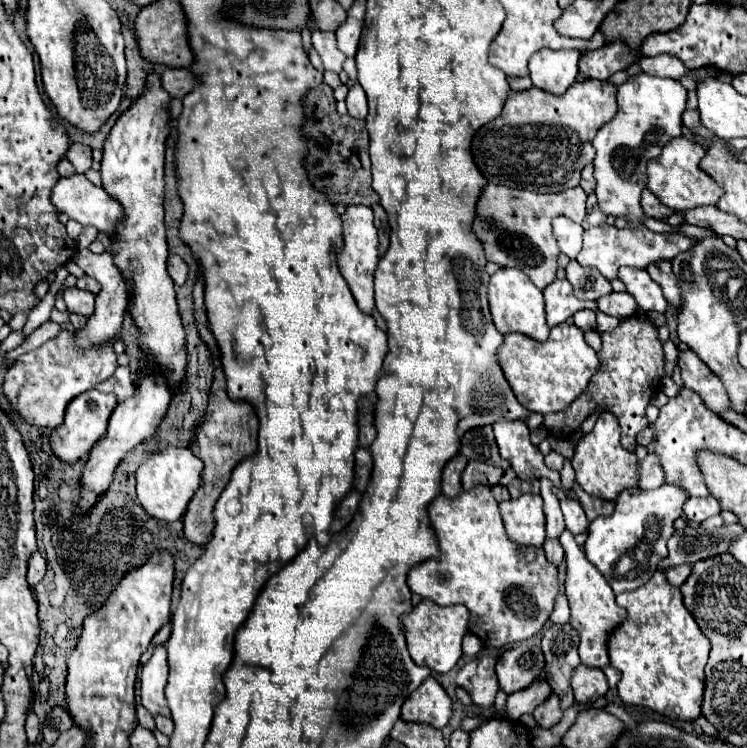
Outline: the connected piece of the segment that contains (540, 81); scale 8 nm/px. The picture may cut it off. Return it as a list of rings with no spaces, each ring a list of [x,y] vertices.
[[[539,50],[529,58],[529,76],[535,88],[561,96],[577,78],[581,50]]]

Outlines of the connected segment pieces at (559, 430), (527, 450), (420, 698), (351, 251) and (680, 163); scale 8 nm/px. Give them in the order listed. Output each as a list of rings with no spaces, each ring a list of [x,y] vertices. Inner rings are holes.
[[[643,314],[619,322],[619,326],[613,332],[601,334],[601,340],[603,348],[597,354],[601,366],[593,376],[593,380],[589,382],[587,390],[567,410],[561,410],[557,414],[547,414],[545,426],[553,436],[567,440],[587,416],[591,416],[597,408],[605,408],[617,418],[621,426],[621,446],[627,452],[635,452],[637,432],[649,426],[645,416],[645,406],[649,404],[653,392],[657,392],[659,382],[663,378],[663,346],[657,340],[657,328]]]
[[[503,420],[493,424],[493,430],[495,430],[495,440],[499,446],[501,458],[511,464],[511,468],[521,480],[547,478],[553,482],[553,486],[561,488],[559,472],[549,470],[543,464],[543,454],[539,452],[537,446],[531,444],[529,428],[523,420],[517,420],[517,422]]]
[[[427,678],[401,706],[401,720],[443,728],[451,718],[451,700],[435,678]]]
[[[349,206],[343,214],[343,238],[345,246],[339,252],[339,270],[343,278],[347,280],[361,312],[369,314],[375,310],[373,302],[373,272],[379,262],[379,238],[377,238],[377,228],[373,224],[373,210],[369,206]]]
[[[683,136],[677,140],[671,140],[663,148],[661,160],[655,160],[653,164],[649,164],[647,188],[671,210],[691,210],[697,206],[717,204],[717,200],[723,196],[723,188],[717,186],[717,182],[699,168],[699,158],[703,158],[703,156],[705,156],[703,146],[691,142]]]

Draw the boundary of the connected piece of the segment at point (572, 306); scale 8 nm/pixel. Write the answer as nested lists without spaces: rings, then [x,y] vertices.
[[[555,280],[543,290],[543,296],[545,296],[547,324],[551,328],[571,318],[577,310],[583,310],[583,308],[598,310],[596,301],[581,301],[573,296],[573,288],[569,280]]]

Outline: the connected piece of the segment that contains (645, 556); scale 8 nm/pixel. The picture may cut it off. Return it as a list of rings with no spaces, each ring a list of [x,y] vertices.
[[[663,484],[657,490],[625,490],[617,498],[613,516],[597,518],[589,524],[585,554],[605,576],[615,594],[635,590],[653,576],[657,562],[667,556],[665,544],[673,534],[673,522],[681,516],[687,498],[687,492],[673,484]]]

